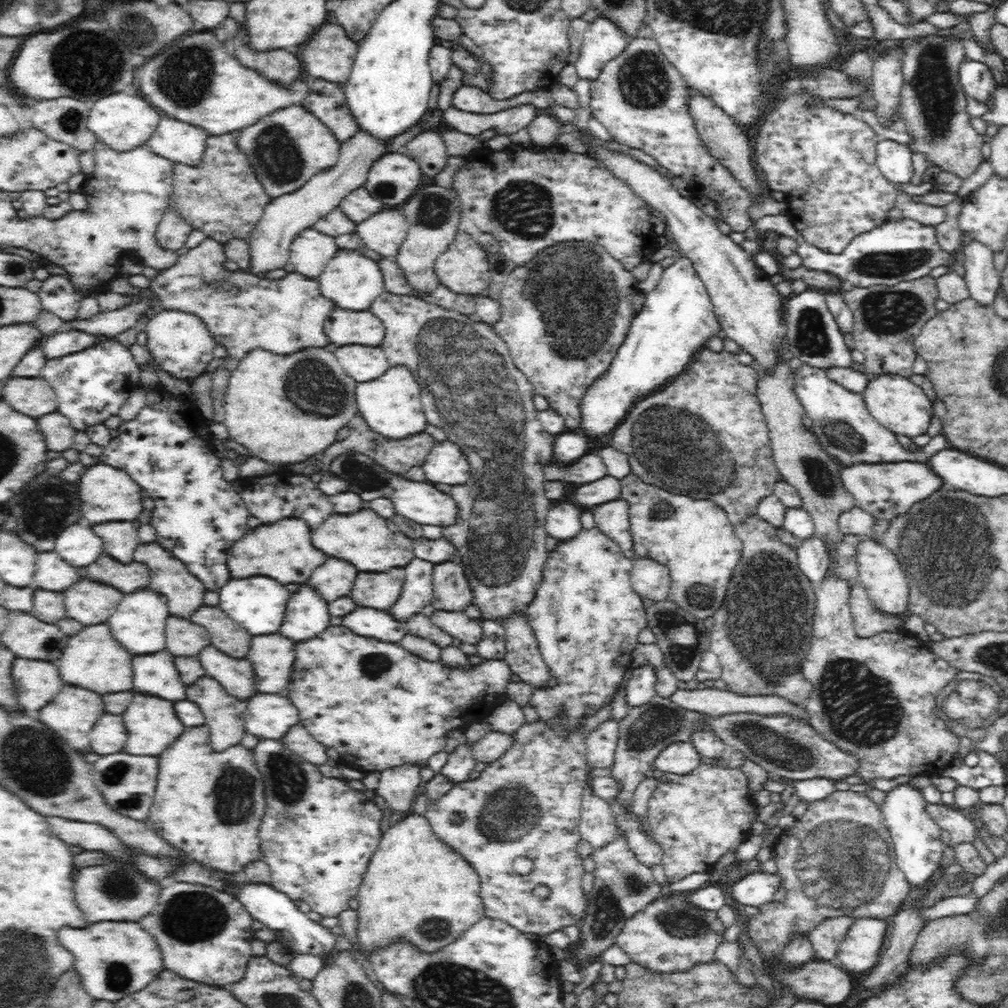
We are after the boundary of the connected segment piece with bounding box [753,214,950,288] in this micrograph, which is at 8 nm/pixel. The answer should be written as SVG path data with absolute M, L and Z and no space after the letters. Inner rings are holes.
M788 215L762 216L753 227L759 234L769 231L796 240L797 254L802 258L801 266L804 268L830 272L844 281L852 282L852 286L862 288L878 284L894 286L902 281L929 276L933 268L946 264L950 256L942 250L936 240L936 227L924 225L916 220L889 220L860 234L841 254L827 254L817 246L808 244L789 220Z

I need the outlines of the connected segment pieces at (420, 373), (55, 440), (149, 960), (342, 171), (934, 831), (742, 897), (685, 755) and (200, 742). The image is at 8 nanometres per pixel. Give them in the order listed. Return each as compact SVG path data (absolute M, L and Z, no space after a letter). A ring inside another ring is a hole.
M386 290L374 300L369 312L374 314L374 317L378 318L385 327L385 337L380 346L387 356L389 366L402 365L410 369L410 372L414 375L414 380L418 381L421 403L424 405L425 417L426 420L428 420L427 423L432 424L434 428L442 428L442 432L447 434L447 438L461 448L461 452L466 456L466 459L468 459L470 466L472 466L472 476L474 476L474 479L478 479L478 482L476 482L474 486L468 482L451 487L449 495L454 498L454 502L458 505L458 516L455 517L453 525L442 527L441 531L442 537L448 539L457 554L460 554L461 558L464 558L464 564L460 565L463 567L468 583L474 582L474 578L480 578L482 582L486 582L486 584L490 584L490 586L496 586L496 590L471 590L472 595L474 595L474 602L472 602L472 604L476 604L476 606L482 610L481 616L484 616L484 618L494 618L494 620L500 621L502 619L509 619L509 616L512 615L524 615L527 619L526 607L530 606L532 599L535 597L535 592L540 586L545 570L545 562L550 554L550 548L546 548L547 532L544 521L552 504L550 504L551 500L546 496L546 491L543 490L543 468L546 468L546 465L553 462L553 444L556 437L546 432L546 428L544 428L538 420L538 410L534 407L532 401L535 395L533 384L530 384L528 376L515 366L507 349L506 341L502 340L502 337L494 332L492 323L476 323L474 320L470 320L468 315L462 315L453 310L441 308L437 306L437 304L428 302L424 298L392 294Z
M57 410L38 418L40 432L45 438L47 448L52 452L63 452L74 445L74 435L77 432L70 420Z
M138 922L62 928L62 932L58 932L58 940L76 958L74 969L80 974L84 990L95 1000L120 1000L148 986L165 969L162 964L162 951L156 939L144 931Z
M359 130L352 138L341 143L337 164L329 171L321 172L306 182L297 192L274 198L265 208L261 222L254 227L247 244L250 246L250 272L256 276L266 276L270 270L278 270L288 262L293 241L307 228L324 218L341 204L342 200L361 188L367 182L367 176L373 163L386 152L388 143L380 143Z
M904 784L886 794L886 802L881 806L884 814L884 826L890 830L891 842L895 850L895 862L905 874L911 886L922 886L932 878L941 861L946 844L940 840L940 827L926 812L923 792L912 790Z
M750 873L731 886L731 896L740 904L759 907L772 903L774 893L782 886L783 880L776 873Z
M674 741L662 749L655 758L654 766L665 773L686 775L701 764L700 757L701 754L691 741Z
M203 724L186 727L174 744L159 756L160 772L156 780L156 796L152 803L149 818L152 830L156 831L168 844L182 850L185 856L206 867L236 874L246 866L261 860L258 826L266 810L264 779L260 776L252 750L244 746L232 746L224 752L214 752L208 738L209 728ZM224 814L240 814L240 820L228 820Z

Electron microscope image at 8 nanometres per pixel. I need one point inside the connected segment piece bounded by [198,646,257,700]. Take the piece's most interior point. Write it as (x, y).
(234, 674)

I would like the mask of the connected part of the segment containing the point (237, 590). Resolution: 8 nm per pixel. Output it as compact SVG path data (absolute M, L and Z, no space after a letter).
M252 576L246 580L230 580L220 590L220 608L238 622L252 636L278 633L280 624L284 622L284 612L288 604L290 592L281 582L269 576Z

